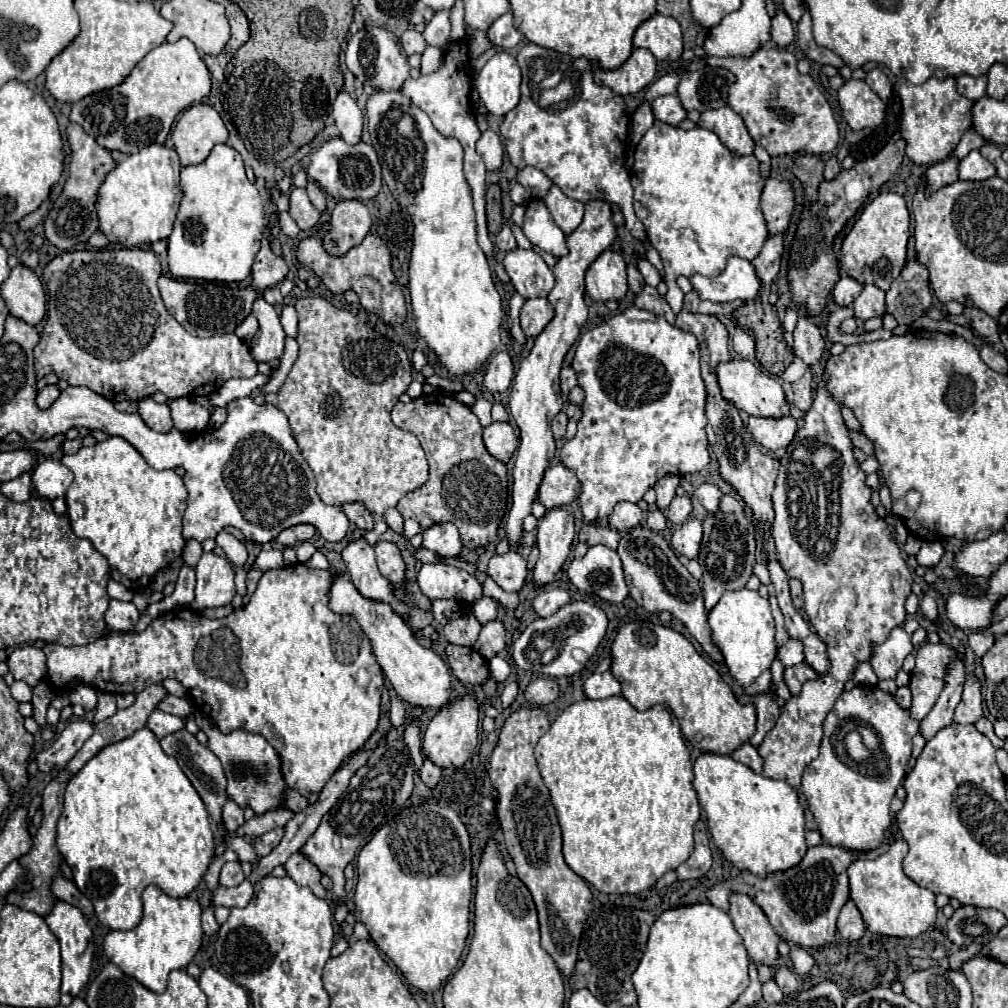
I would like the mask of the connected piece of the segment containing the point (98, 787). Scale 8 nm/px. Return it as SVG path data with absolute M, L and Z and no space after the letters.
M141 728L137 730L133 736L119 740L115 744L109 744L105 748L99 750L99 754L95 754L67 784L65 790L65 802L63 802L63 814L57 822L57 848L63 854L65 862L71 866L73 870L73 880L77 884L77 888L93 902L95 906L95 914L99 918L99 922L111 930L131 930L139 924L141 916L143 916L143 908L141 908L141 892L153 884L157 888L163 888L163 892L171 898L185 898L203 878L203 874L207 872L207 866L213 860L213 850L215 850L215 838L211 832L211 824L209 824L209 814L197 794L197 790L191 786L189 778L183 774L183 770L179 768L177 760L173 756L167 756L161 746L159 740L155 738L155 734L149 728Z

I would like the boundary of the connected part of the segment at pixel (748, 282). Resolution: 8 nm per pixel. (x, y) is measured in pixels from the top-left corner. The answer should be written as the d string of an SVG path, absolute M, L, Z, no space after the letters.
M729 258L727 268L721 276L693 276L693 288L703 300L711 302L731 302L731 300L753 300L759 296L763 282L759 280L755 266L745 258Z

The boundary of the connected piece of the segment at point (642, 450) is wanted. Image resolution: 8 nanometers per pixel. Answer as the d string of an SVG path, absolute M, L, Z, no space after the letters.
M629 306L627 310L615 314L613 318L609 318L607 322L603 322L601 326L585 332L577 344L575 350L575 358L573 358L573 370L577 372L579 378L579 386L585 390L585 402L581 406L583 414L579 418L579 430L575 434L573 440L567 440L559 452L561 464L567 466L569 470L575 472L575 476L581 482L581 492L579 492L579 504L581 504L581 512L583 518L589 522L595 520L605 520L613 508L619 502L639 502L643 498L643 494L663 476L667 474L677 474L677 476L685 476L685 474L693 474L703 470L709 464L709 444L707 444L707 434L705 434L705 426L707 426L707 416L705 416L705 398L707 398L707 390L703 384L703 378L699 374L699 344L697 338L689 332L679 330L677 326L669 324L665 318L655 316L643 308L637 306Z

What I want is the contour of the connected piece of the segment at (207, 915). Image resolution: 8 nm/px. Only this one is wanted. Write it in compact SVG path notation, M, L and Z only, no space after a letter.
M207 908L207 910L203 912L203 930L205 930L205 934L215 934L217 928L219 928L219 924L215 922L213 908Z

